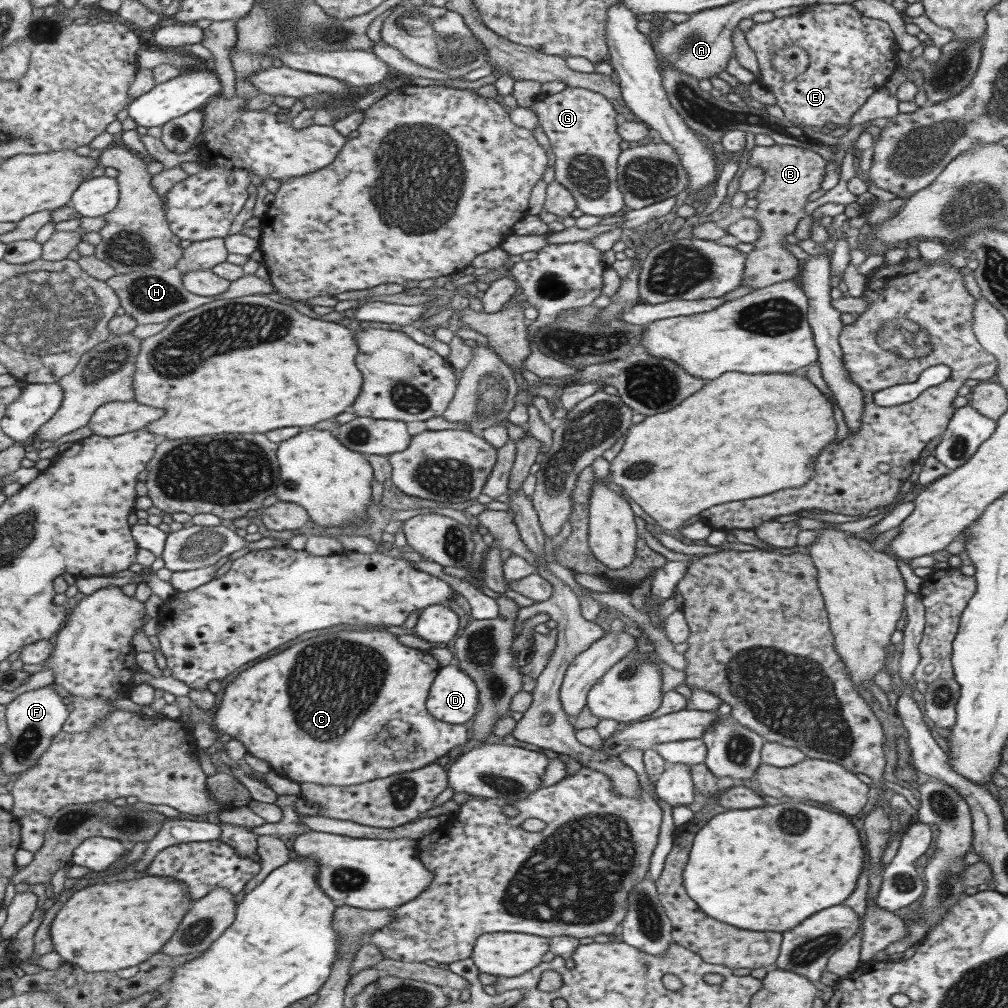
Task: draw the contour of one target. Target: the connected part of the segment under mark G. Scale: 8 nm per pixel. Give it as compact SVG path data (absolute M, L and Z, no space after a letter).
M565 88L558 94L537 95L529 110L538 116L540 127L550 139L552 154L556 157L553 166L554 179L572 193L577 202L577 209L584 215L600 218L615 215L621 211L625 202L617 185L617 161L623 152L620 149L620 143L623 140L618 136L617 113L612 104L604 96L591 92L589 89Z

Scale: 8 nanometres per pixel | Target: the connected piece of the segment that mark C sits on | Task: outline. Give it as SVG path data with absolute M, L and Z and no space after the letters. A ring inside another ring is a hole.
M378 628L375 629L372 632L348 632L348 630L344 630L344 632L328 632L322 636L314 636L314 638L298 642L294 646L250 666L240 672L224 690L222 702L215 708L214 716L212 716L211 727L216 731L218 730L219 734L228 734L232 739L240 740L248 754L268 762L271 770L276 773L285 775L294 782L321 784L322 786L352 786L378 778L386 778L400 772L424 768L424 766L437 762L452 748L464 746L469 740L466 725L442 722L427 711L428 694L432 682L441 668L438 661L426 651L402 645L397 639L398 636L393 636L384 630L378 630Z

